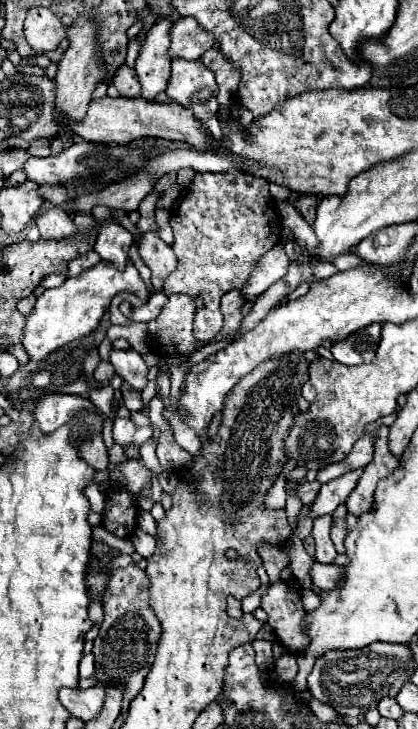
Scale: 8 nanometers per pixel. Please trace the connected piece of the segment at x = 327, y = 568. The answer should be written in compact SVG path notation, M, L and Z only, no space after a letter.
M315 562L313 564L313 570L311 570L311 578L313 578L313 584L319 588L319 590L335 590L337 586L341 588L345 584L345 574L343 574L345 566L337 566L337 564L319 564Z

